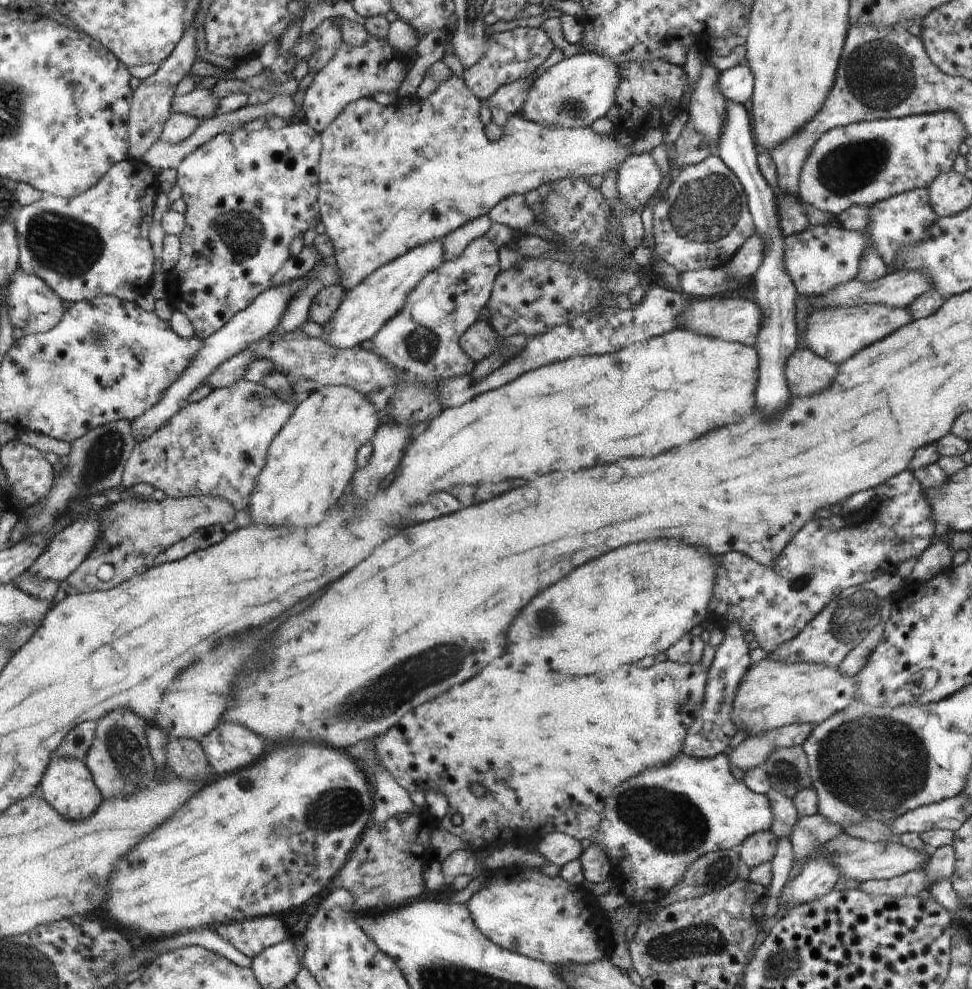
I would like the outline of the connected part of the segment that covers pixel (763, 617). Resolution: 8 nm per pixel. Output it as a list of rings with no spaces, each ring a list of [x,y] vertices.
[[[909,468],[880,485],[878,495],[865,505],[848,518],[832,515],[807,522],[768,566],[738,551],[714,558],[718,560],[718,570],[709,602],[710,614],[726,618],[728,624],[738,623],[743,631],[752,632],[759,647],[769,655],[780,645],[792,641],[845,588],[865,584],[884,573],[896,574],[902,562],[920,557],[939,531],[933,522],[929,498],[925,498],[921,483]]]

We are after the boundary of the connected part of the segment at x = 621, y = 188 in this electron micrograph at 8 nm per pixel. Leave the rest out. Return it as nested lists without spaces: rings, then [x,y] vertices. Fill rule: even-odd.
[[[650,152],[630,157],[617,170],[617,175],[618,196],[628,212],[643,210],[663,178]]]

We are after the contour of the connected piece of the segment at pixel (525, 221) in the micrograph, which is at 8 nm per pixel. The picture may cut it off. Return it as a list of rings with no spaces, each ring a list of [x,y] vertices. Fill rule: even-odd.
[[[511,194],[487,214],[493,223],[499,222],[513,230],[524,230],[538,220],[526,204],[525,195]]]

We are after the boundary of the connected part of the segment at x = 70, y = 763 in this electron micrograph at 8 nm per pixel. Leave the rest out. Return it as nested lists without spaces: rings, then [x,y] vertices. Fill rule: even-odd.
[[[56,754],[47,770],[41,788],[44,792],[44,798],[60,814],[75,821],[83,821],[91,814],[96,813],[101,806],[101,791],[93,781],[91,770],[82,762],[82,759],[60,757]]]

